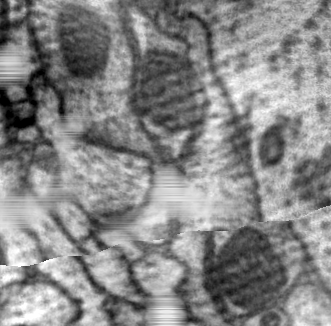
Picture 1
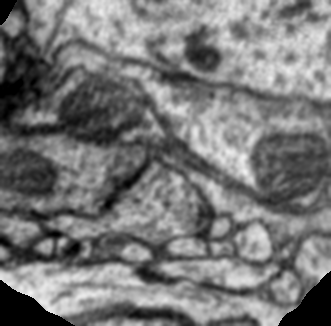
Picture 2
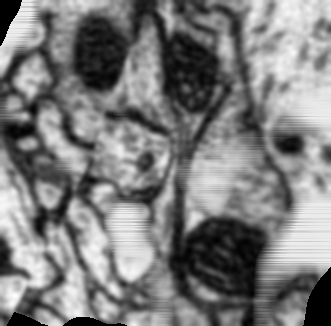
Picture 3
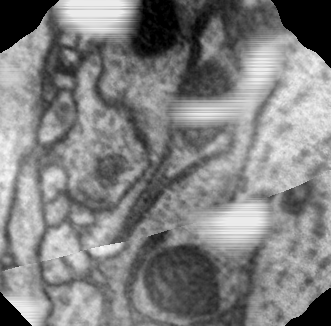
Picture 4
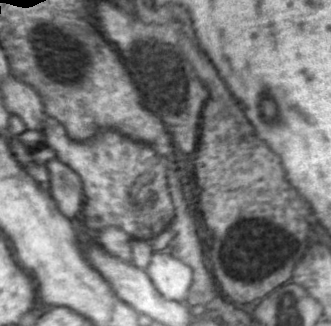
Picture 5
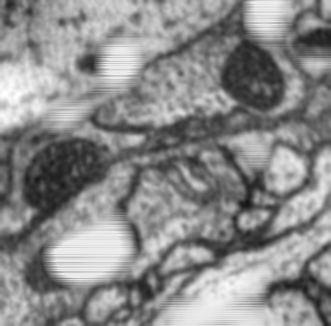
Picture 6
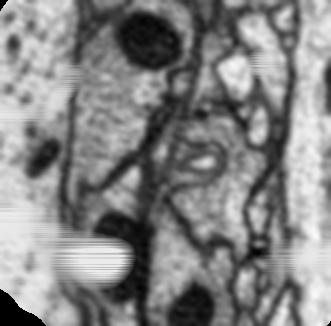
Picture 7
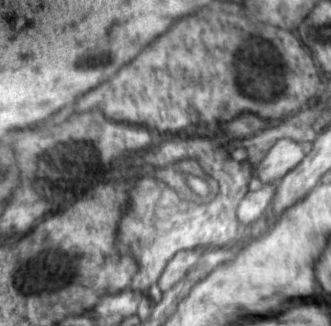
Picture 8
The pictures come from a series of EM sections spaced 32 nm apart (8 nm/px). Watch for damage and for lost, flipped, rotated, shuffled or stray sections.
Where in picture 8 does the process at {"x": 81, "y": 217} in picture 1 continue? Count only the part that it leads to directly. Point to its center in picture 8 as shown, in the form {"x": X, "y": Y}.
{"x": 252, "y": 207}

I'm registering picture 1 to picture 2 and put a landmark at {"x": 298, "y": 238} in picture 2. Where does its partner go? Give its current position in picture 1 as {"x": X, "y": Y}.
{"x": 192, "y": 317}

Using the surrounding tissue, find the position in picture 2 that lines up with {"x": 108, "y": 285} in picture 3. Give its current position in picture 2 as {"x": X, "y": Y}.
{"x": 268, "y": 275}

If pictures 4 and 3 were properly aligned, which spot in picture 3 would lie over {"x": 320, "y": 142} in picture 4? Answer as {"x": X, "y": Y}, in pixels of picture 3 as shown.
{"x": 314, "y": 28}

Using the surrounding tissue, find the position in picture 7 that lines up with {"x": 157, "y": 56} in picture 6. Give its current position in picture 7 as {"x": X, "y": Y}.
{"x": 70, "y": 102}

